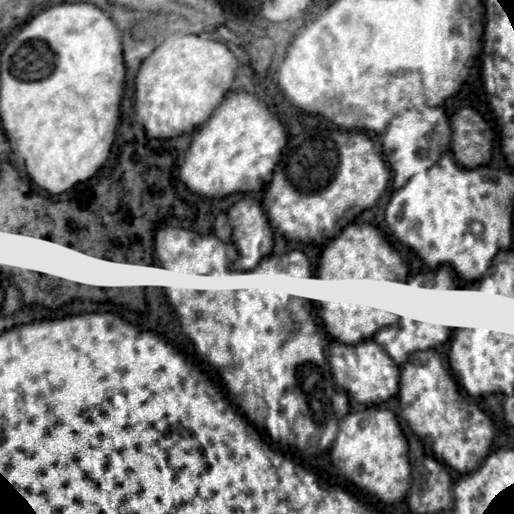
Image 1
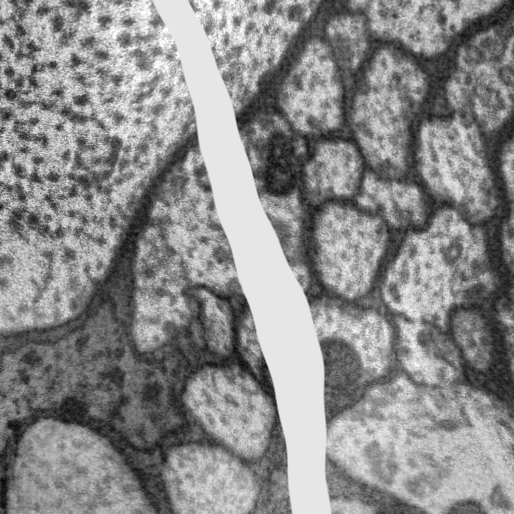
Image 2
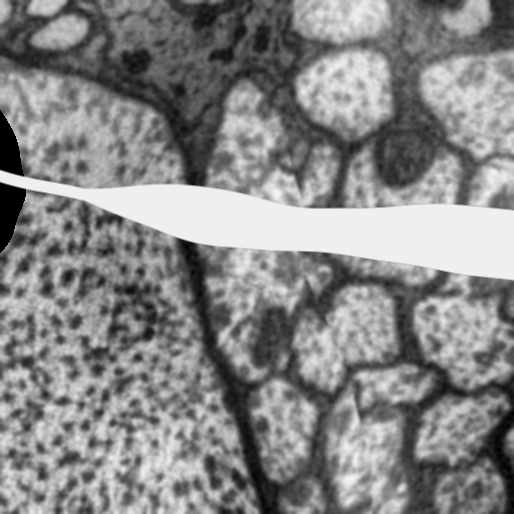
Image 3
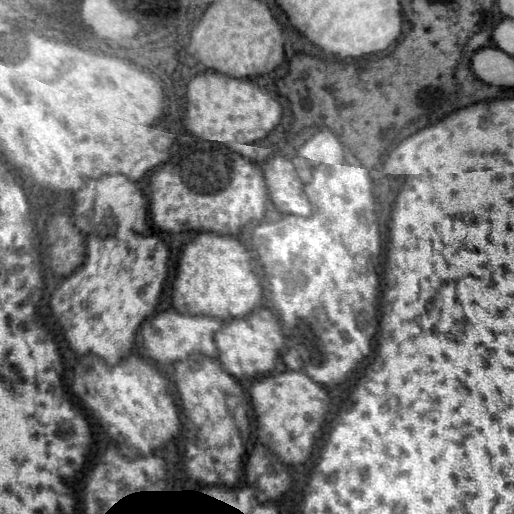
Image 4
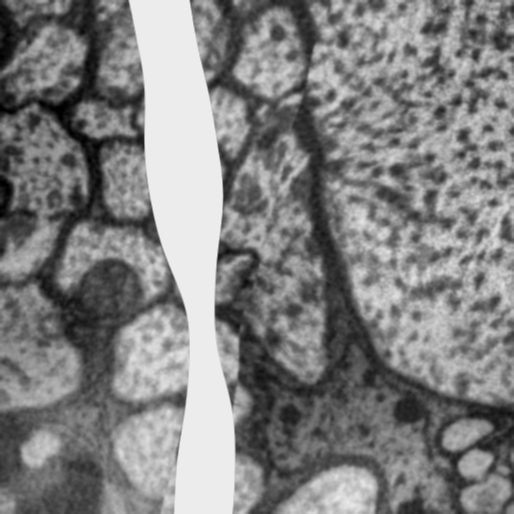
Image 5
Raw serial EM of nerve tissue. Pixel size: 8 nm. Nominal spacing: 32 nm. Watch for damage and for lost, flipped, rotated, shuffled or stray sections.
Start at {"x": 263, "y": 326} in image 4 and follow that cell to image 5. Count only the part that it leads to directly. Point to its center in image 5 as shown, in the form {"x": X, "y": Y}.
{"x": 226, "y": 118}

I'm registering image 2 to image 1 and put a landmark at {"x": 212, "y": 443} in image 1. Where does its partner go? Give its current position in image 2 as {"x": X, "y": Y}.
{"x": 125, "y": 161}

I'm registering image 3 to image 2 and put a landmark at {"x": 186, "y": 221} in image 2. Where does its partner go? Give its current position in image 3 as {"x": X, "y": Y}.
{"x": 242, "y": 281}

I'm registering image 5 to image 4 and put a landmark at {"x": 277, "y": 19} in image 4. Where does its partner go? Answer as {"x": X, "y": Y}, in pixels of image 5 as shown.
{"x": 257, "y": 509}

